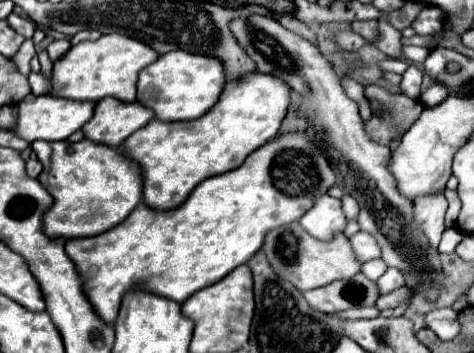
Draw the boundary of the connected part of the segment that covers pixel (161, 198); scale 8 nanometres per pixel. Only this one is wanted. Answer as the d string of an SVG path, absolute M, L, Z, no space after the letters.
M253 72L253 74L245 74L245 78L227 82L219 102L205 116L195 120L181 120L181 122L161 122L153 118L147 126L133 132L125 140L123 148L127 156L135 158L135 162L141 162L143 176L145 176L143 200L149 202L149 206L155 210L171 210L171 208L177 208L181 202L185 202L185 198L199 182L239 168L253 150L257 150L267 140L277 136L279 126L291 104L289 96L291 96L291 88L281 78L273 74Z

